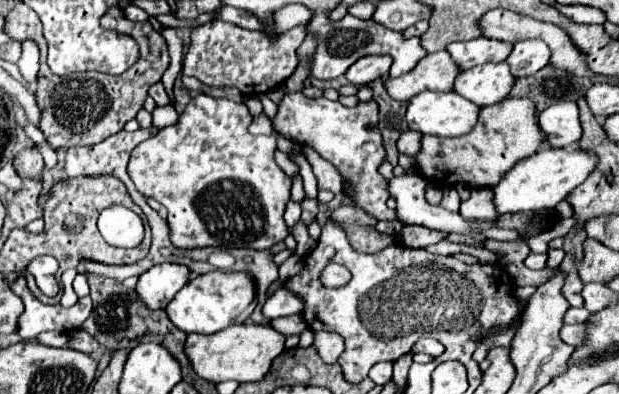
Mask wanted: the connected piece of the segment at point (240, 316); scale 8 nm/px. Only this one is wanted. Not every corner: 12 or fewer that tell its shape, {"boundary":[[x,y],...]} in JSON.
{"boundary":[[211,271],[167,305],[183,333],[245,323],[257,305],[247,273]]}

